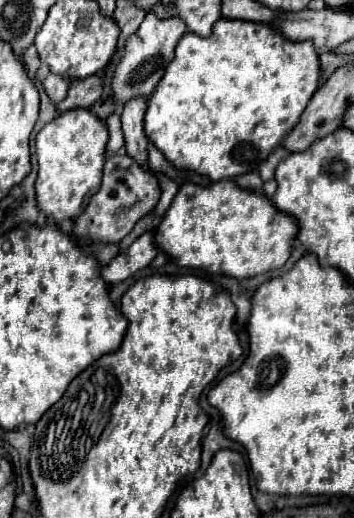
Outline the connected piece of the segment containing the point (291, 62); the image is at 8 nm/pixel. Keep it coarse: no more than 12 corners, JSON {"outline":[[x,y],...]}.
{"outline":[[265,23],[185,33],[145,135],[177,169],[253,171],[319,55]]}

